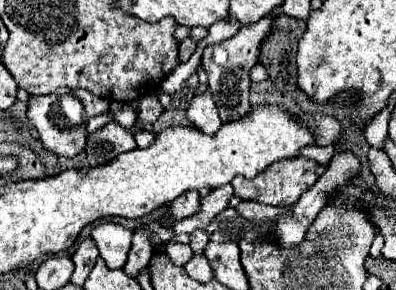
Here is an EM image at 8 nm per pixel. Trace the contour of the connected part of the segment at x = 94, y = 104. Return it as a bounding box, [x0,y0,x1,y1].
[71,90,109,118]

